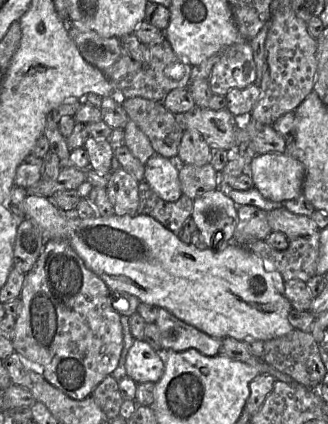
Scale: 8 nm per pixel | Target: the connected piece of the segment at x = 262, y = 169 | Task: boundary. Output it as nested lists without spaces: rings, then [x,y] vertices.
[[[286,153],[257,154],[249,172],[254,188],[273,202],[296,198],[303,188],[306,169],[297,157]]]

